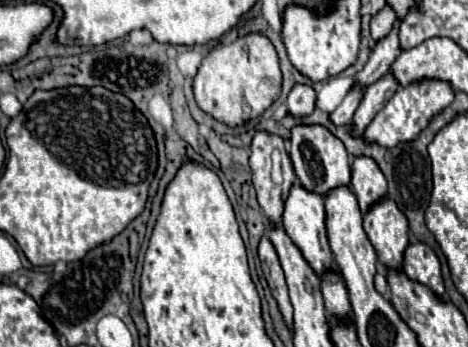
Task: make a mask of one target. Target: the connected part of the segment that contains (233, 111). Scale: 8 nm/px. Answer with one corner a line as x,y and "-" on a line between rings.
247,35
231,45
209,51
193,81
193,91
197,107
229,127
245,123
243,101
249,105
249,119
263,115
281,95
281,69
275,47
263,35

